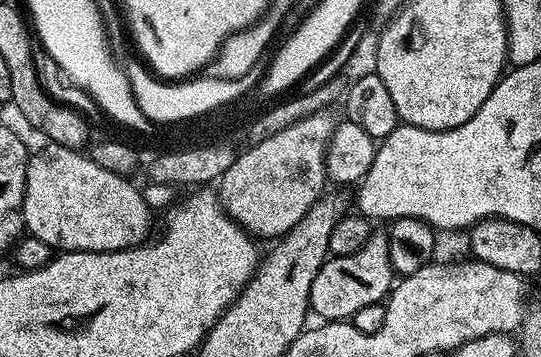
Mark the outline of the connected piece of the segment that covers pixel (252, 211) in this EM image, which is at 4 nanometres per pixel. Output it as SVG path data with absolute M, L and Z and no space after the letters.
M321 111L288 125L288 129L280 129L268 141L247 146L243 155L235 154L232 165L216 184L222 208L259 240L274 241L288 234L327 190L326 145L334 136L335 126L336 119Z

